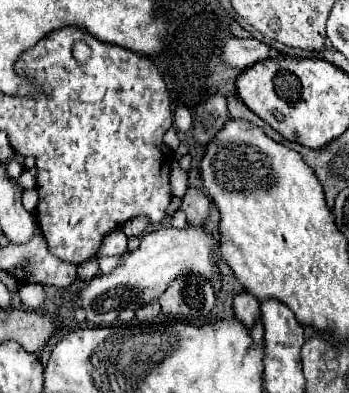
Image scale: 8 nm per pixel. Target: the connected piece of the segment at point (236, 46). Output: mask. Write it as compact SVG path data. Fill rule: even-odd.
M230 38L222 46L222 58L242 70L276 56L278 54L266 42L260 42L256 38Z

